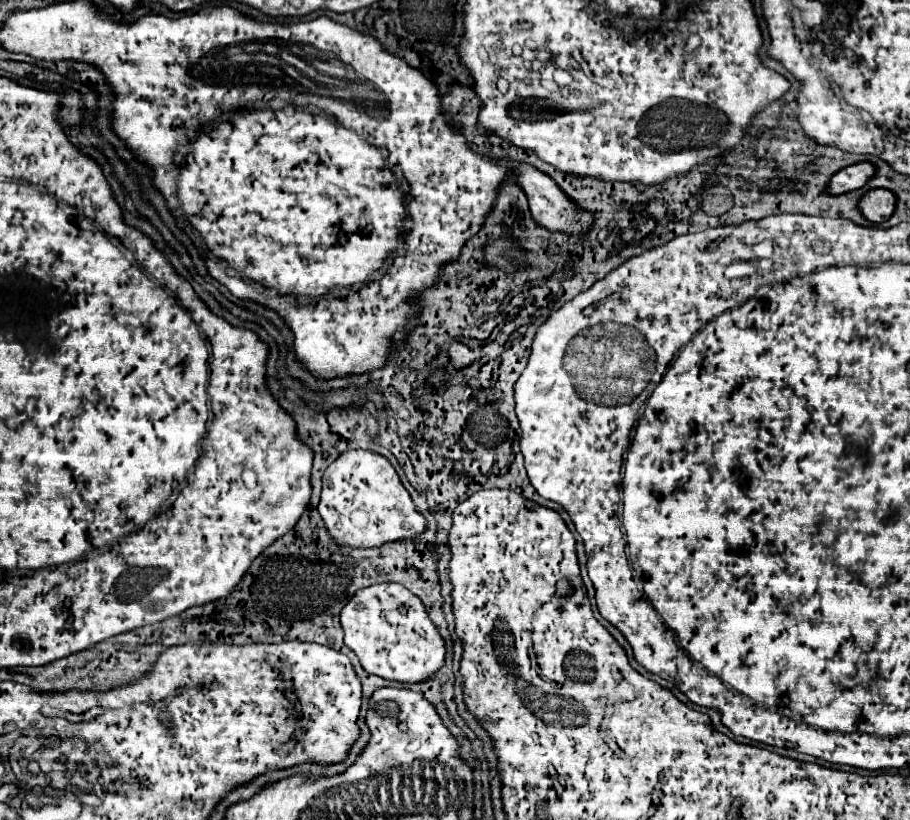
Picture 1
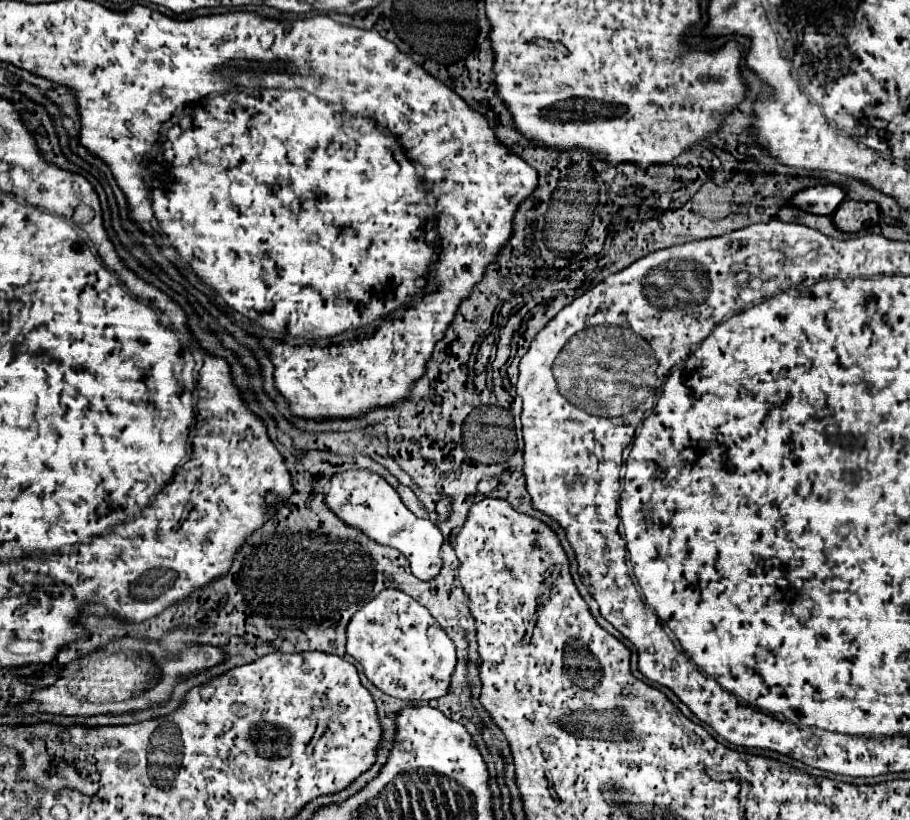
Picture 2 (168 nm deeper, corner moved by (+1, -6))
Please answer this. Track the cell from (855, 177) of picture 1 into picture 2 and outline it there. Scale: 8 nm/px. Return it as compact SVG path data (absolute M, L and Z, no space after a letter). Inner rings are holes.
M830 183L830 185L818 185L796 193L792 197L792 205L798 205L802 211L810 211L818 215L832 215L844 197L846 197L844 187Z

